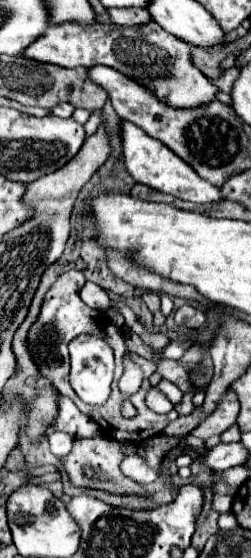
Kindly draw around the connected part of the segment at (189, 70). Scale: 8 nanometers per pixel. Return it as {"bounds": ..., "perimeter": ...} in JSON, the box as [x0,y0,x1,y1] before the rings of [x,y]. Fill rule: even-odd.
{"bounds":[21,23,219,107],"perimeter":[[[63,23],[45,29],[45,33],[41,33],[41,37],[37,37],[37,41],[33,41],[33,45],[29,45],[21,55],[33,61],[69,69],[107,65],[153,89],[159,99],[173,107],[197,107],[213,101],[219,89],[191,63],[189,53],[191,45],[165,33],[157,23],[141,27],[119,27],[103,23],[81,27],[77,23]]]}

